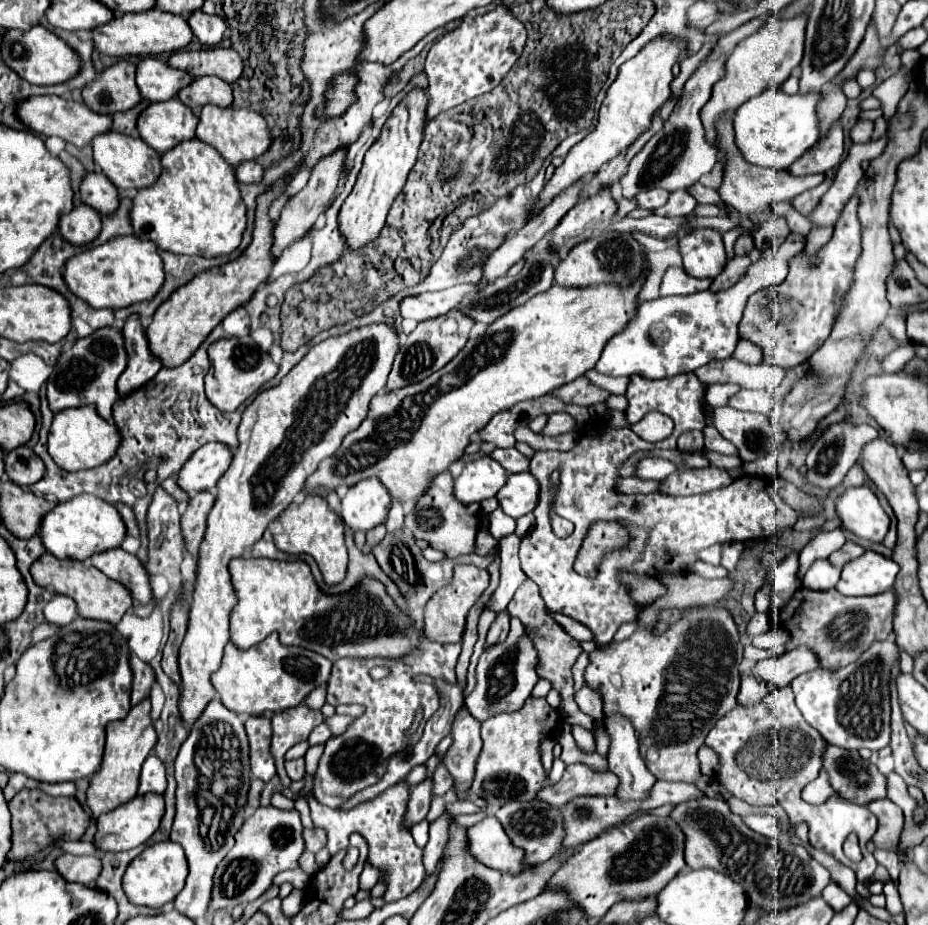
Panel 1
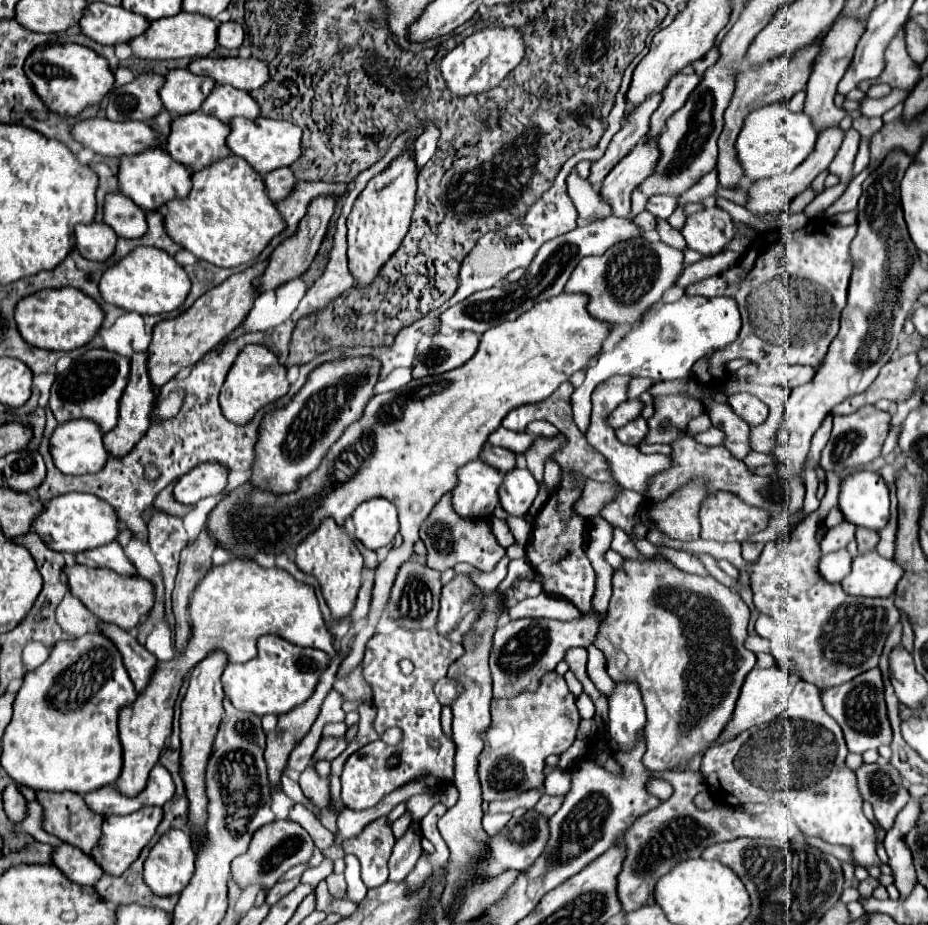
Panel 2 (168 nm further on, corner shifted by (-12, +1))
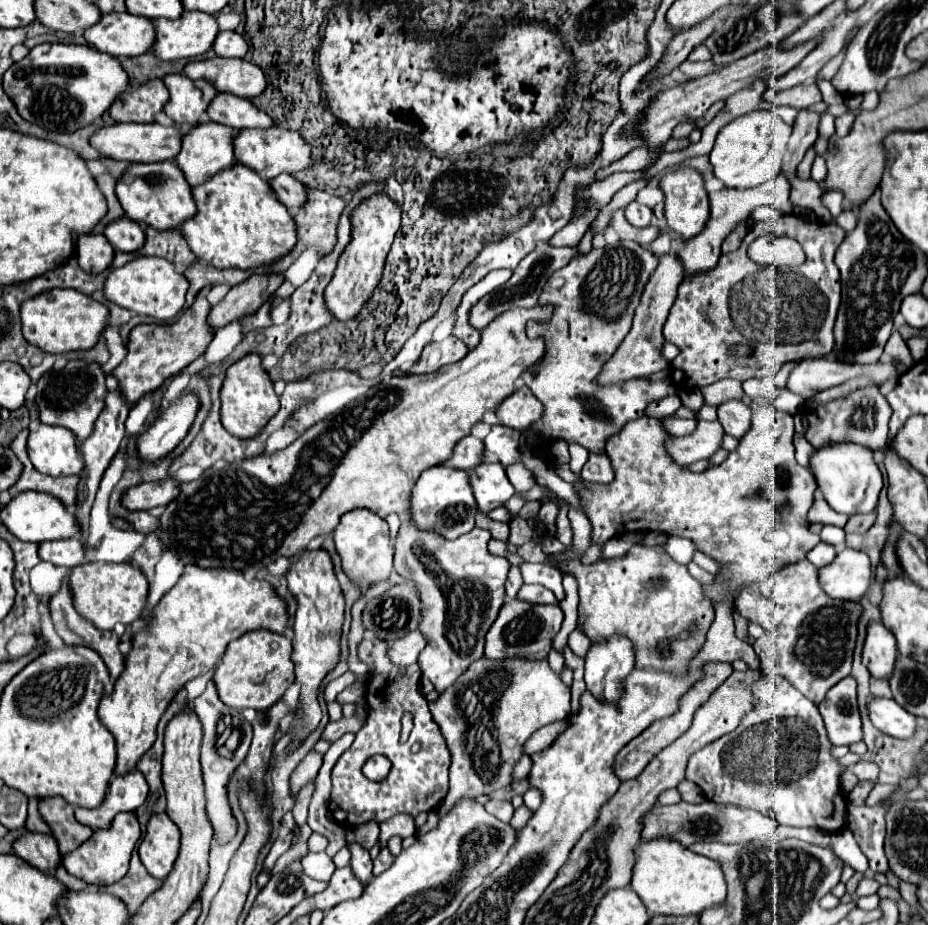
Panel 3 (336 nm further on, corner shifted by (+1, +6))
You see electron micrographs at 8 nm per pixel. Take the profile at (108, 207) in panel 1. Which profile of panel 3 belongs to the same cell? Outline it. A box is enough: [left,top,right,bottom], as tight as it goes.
[105,217,145,253]

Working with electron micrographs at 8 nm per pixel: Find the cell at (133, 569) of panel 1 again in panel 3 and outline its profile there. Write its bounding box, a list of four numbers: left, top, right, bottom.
[39,537,87,569]

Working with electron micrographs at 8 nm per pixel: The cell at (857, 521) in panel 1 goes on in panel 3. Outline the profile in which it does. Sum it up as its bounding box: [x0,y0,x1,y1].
[809,441,883,515]

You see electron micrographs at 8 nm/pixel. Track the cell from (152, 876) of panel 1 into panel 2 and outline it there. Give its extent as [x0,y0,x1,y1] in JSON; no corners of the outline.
[144,830,194,896]

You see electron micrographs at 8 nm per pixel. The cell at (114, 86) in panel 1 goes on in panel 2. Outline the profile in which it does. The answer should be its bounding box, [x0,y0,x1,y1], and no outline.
[106,74,164,122]

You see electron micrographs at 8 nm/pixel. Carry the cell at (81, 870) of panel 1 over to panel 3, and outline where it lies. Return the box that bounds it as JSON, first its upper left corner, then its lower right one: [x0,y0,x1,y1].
[13,831,61,873]

